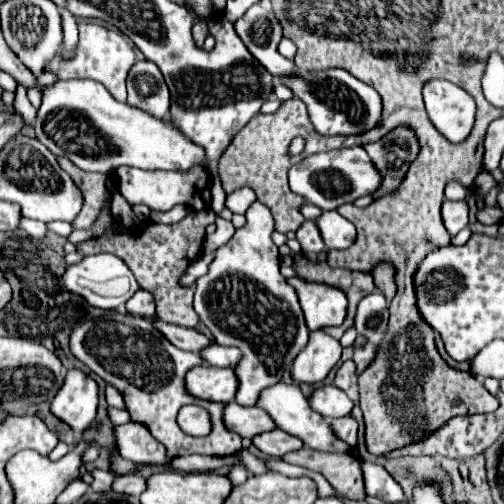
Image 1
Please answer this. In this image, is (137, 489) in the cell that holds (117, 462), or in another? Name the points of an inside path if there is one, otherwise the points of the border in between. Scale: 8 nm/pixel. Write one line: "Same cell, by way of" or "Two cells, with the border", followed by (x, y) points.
Two cells, with the border (116, 476), (138, 472)

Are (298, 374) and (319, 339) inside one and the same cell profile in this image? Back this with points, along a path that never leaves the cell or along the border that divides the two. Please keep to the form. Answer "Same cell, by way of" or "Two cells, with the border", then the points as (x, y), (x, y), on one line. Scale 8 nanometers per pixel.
Same cell, by way of (310, 352)

